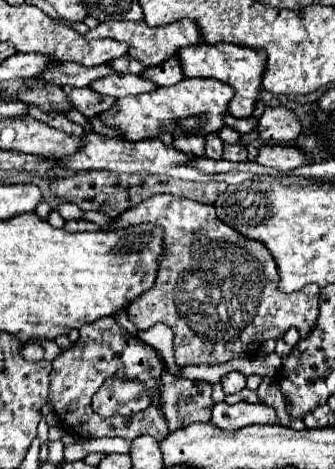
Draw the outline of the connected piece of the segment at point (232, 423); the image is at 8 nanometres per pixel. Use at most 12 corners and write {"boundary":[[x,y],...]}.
{"boundary":[[215,403],[211,423],[235,429],[279,423],[265,403]]}

